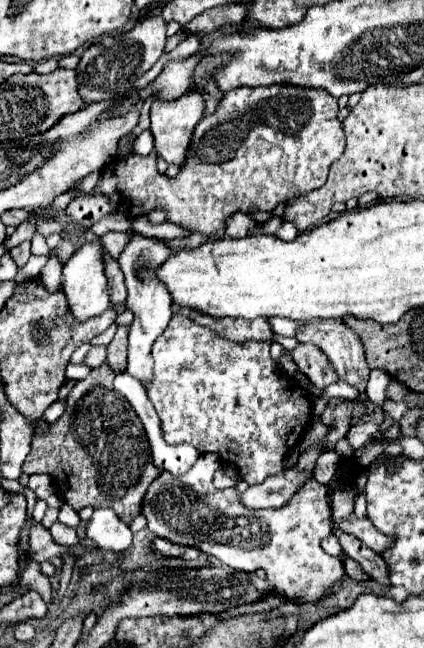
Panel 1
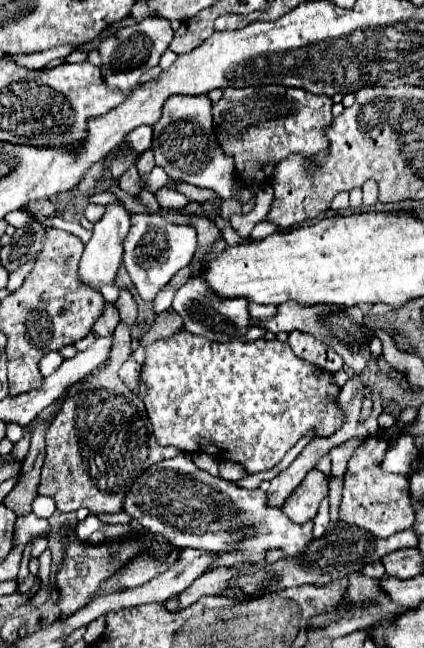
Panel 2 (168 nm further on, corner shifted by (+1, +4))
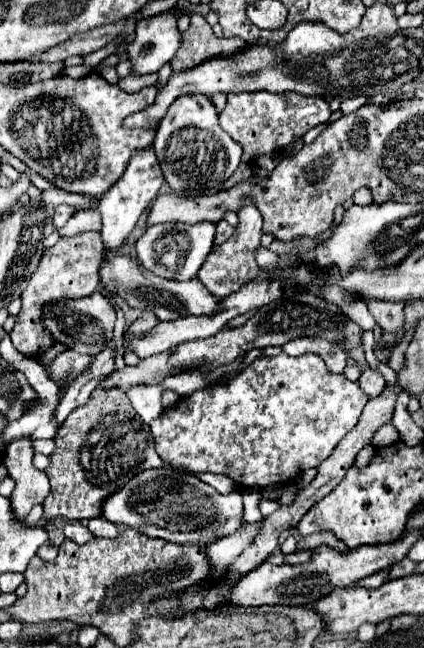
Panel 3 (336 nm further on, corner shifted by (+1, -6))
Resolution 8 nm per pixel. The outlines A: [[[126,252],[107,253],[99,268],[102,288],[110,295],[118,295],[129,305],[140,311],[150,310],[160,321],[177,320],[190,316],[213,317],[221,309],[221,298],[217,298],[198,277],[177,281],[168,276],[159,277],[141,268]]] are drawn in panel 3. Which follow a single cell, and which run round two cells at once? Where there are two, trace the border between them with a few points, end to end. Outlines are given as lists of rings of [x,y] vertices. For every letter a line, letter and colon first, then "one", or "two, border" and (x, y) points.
A: one

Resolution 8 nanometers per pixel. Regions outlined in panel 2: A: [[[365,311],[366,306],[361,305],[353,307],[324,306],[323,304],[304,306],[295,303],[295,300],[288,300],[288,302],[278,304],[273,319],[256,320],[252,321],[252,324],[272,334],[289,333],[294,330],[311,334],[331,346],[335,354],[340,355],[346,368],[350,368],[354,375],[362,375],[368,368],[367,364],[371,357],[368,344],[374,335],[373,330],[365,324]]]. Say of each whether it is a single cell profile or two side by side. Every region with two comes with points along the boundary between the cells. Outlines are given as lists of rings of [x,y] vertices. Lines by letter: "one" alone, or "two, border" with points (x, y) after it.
A: one

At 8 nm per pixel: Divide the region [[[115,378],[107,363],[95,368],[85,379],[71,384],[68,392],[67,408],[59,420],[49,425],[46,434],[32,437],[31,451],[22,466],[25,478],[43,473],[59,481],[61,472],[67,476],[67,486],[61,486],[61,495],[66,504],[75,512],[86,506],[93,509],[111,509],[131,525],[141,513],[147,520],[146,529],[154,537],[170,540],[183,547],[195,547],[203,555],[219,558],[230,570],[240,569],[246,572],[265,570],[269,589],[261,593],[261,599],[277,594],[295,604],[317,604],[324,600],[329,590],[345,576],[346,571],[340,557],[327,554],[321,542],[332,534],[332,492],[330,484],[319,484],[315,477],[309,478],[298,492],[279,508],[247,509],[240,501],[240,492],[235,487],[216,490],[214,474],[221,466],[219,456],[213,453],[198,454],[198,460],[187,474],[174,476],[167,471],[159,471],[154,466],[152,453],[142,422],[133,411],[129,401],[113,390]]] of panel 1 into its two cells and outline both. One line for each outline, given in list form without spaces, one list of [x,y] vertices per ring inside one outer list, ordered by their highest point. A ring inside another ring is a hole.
[[[107,363],[95,368],[85,379],[71,384],[68,392],[67,408],[59,420],[49,425],[46,434],[36,434],[32,437],[31,451],[22,466],[25,478],[33,474],[43,473],[49,475],[55,481],[59,481],[61,472],[67,476],[67,486],[61,486],[61,495],[66,504],[75,512],[79,512],[86,506],[93,509],[111,509],[123,520],[131,525],[134,518],[142,513],[143,497],[151,483],[157,479],[160,471],[154,466],[152,453],[142,422],[133,411],[129,401],[122,394],[113,390],[113,378],[115,378]]]
[[[213,453],[198,454],[198,460],[187,474],[174,476],[160,471],[157,479],[151,483],[143,497],[142,513],[147,520],[146,529],[154,537],[170,540],[183,547],[195,547],[203,555],[219,558],[230,570],[240,569],[246,572],[265,570],[269,589],[261,593],[261,599],[277,594],[295,604],[317,604],[324,600],[329,590],[345,576],[346,571],[340,557],[327,554],[321,542],[332,534],[332,492],[330,484],[319,484],[315,477],[309,478],[298,492],[279,508],[247,509],[240,501],[240,492],[235,487],[216,490],[214,474],[221,466],[219,456]]]

